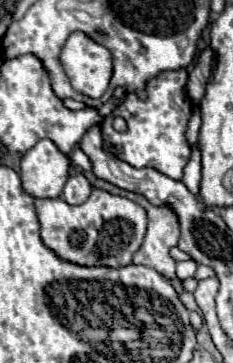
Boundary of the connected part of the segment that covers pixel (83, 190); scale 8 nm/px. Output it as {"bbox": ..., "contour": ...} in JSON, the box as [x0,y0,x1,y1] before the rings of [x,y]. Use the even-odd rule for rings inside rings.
{"bbox":[62,173,92,205],"contour":[[[72,173],[70,179],[66,181],[62,199],[70,205],[80,205],[90,197],[90,191],[92,191],[92,185],[88,183],[88,179],[82,173]]]}

